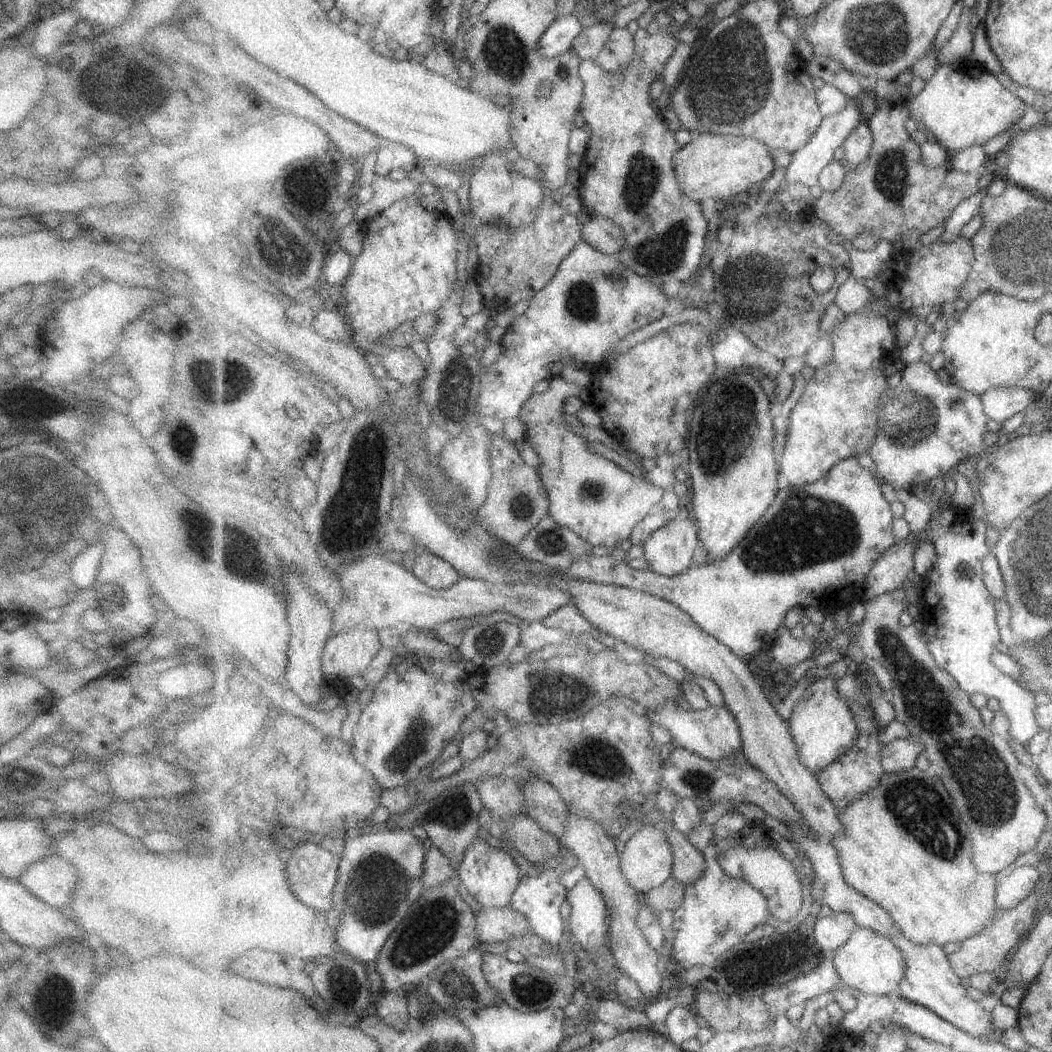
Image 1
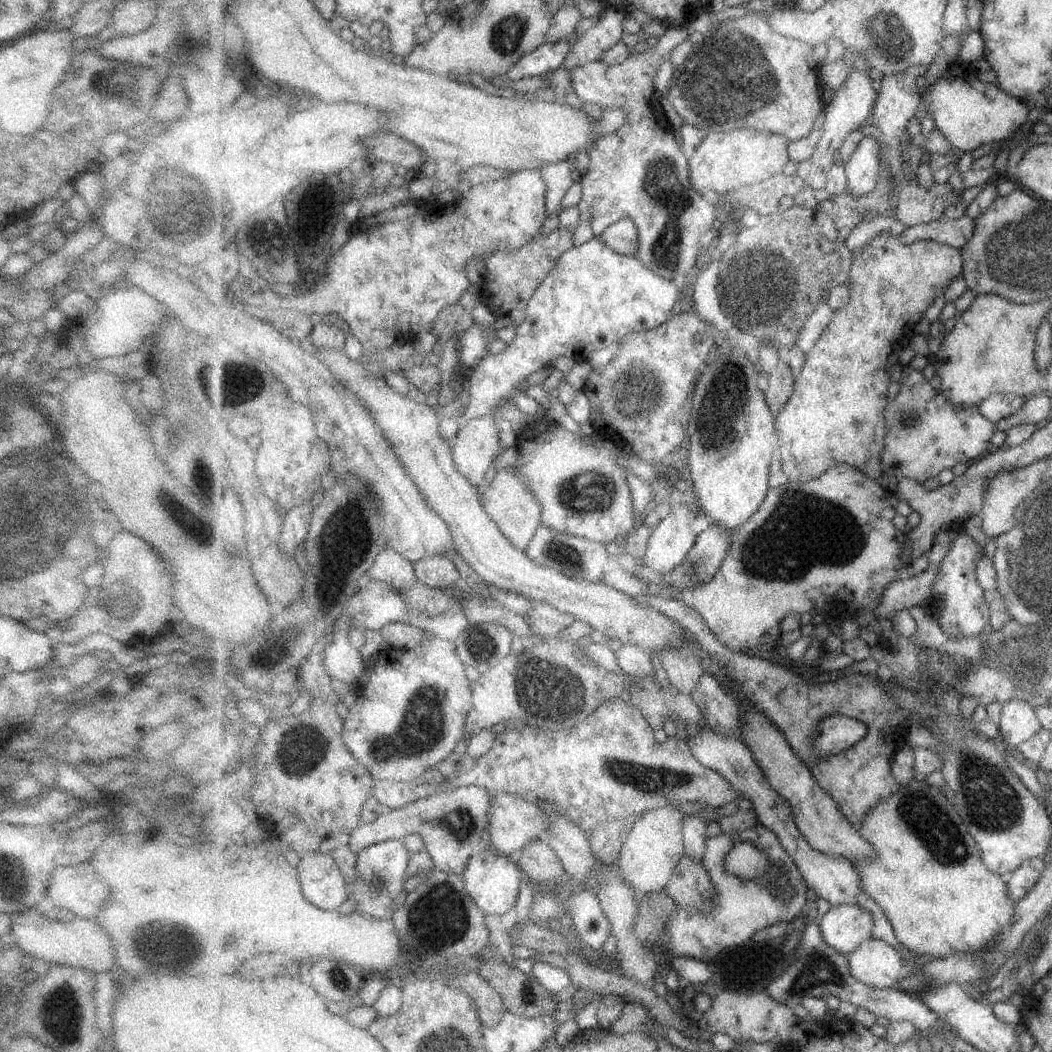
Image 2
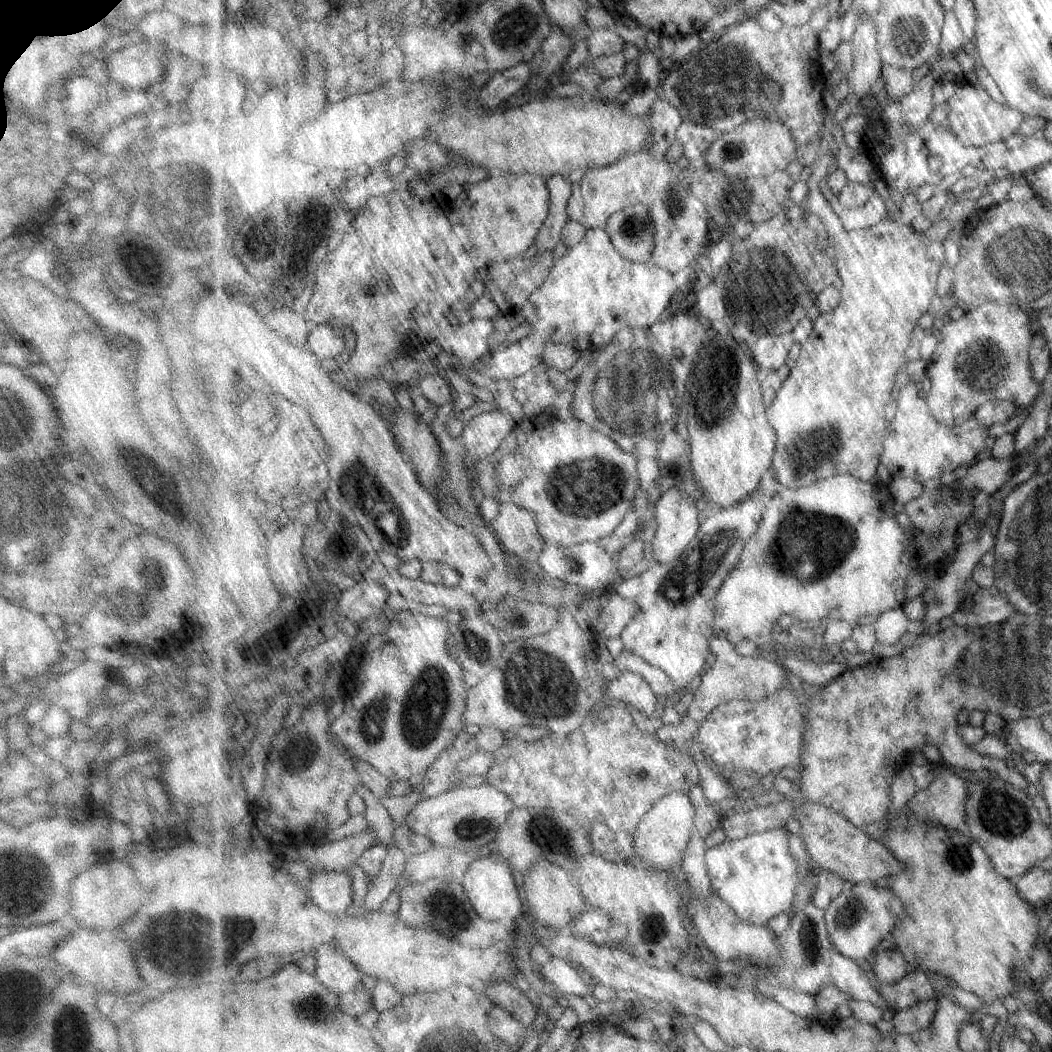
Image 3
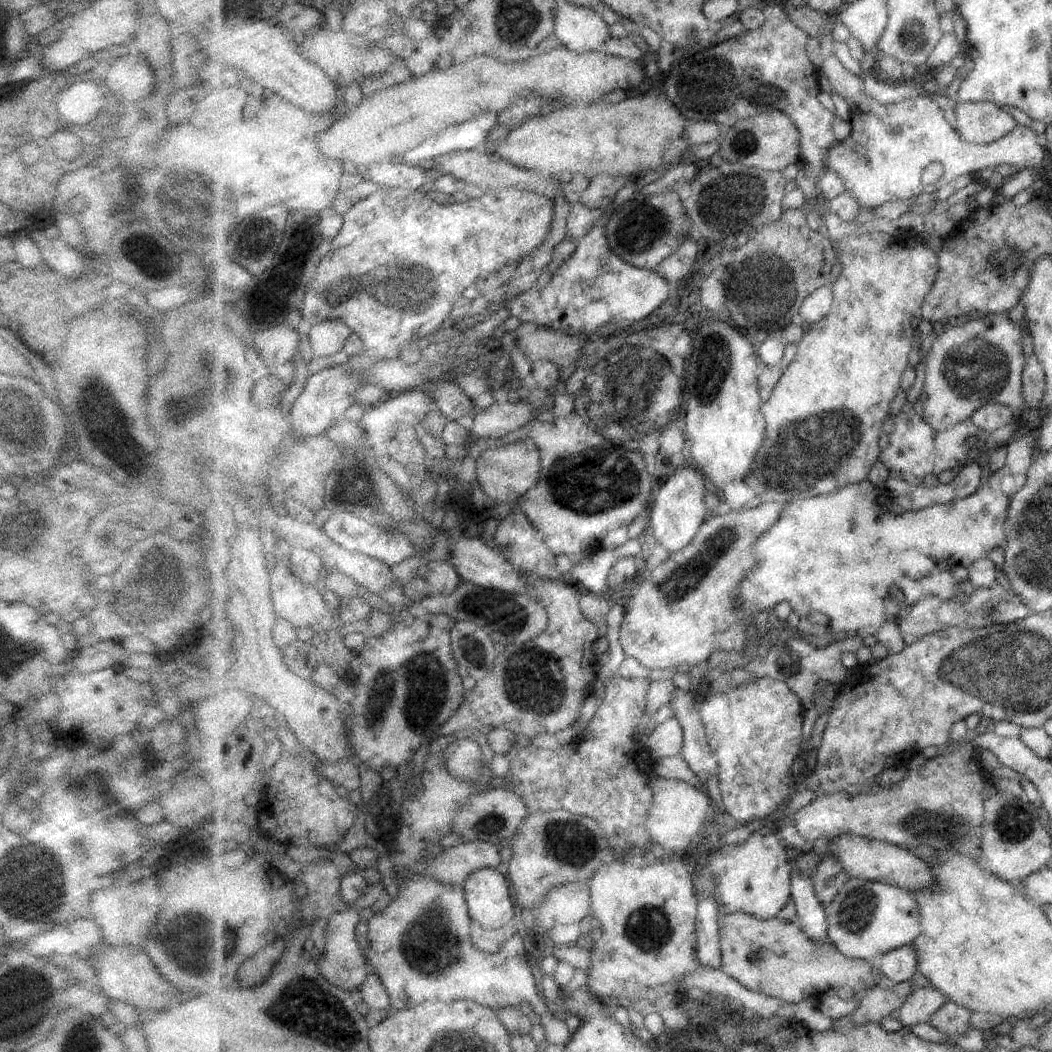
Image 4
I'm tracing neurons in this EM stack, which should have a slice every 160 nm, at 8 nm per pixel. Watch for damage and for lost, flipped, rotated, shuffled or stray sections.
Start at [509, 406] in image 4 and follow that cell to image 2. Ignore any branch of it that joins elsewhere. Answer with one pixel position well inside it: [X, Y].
[477, 446]

